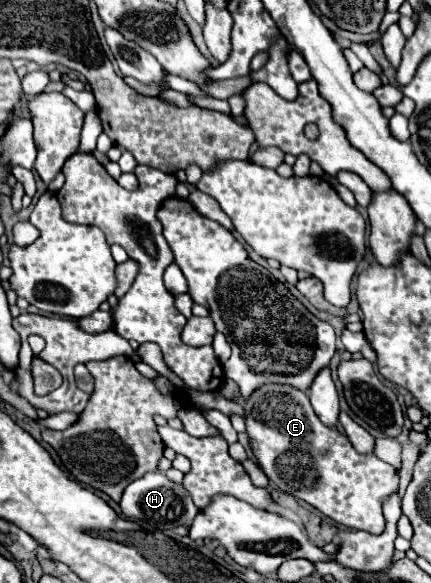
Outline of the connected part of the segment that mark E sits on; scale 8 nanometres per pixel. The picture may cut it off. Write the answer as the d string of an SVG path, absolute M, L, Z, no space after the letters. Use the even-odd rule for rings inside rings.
M265 384L245 400L243 410L251 450L257 458L257 464L279 490L311 504L313 508L317 508L319 512L323 512L325 516L347 528L365 530L371 534L381 534L385 530L381 498L399 488L399 476L391 464L379 460L375 454L359 454L339 428L329 428L321 424L321 420L311 408L309 396L297 388L281 384Z

